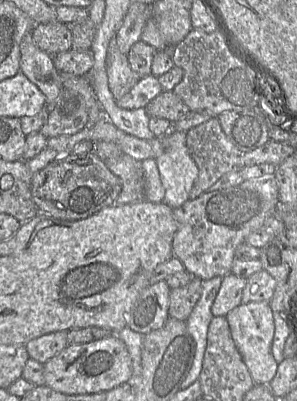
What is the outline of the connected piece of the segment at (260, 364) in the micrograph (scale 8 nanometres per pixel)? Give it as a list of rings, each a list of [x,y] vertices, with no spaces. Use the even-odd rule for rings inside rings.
[[[269,302],[241,303],[228,312],[225,317],[228,321],[231,337],[254,383],[268,385],[275,376],[278,367],[271,351],[275,324]]]

